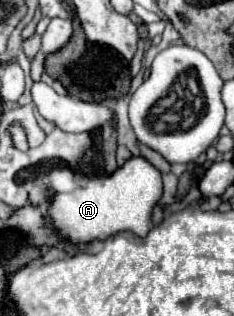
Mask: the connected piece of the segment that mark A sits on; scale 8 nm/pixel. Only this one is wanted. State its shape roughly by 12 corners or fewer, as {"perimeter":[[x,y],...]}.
{"perimeter":[[144,157],[54,195],[46,219],[72,243],[146,237],[162,177]]}

